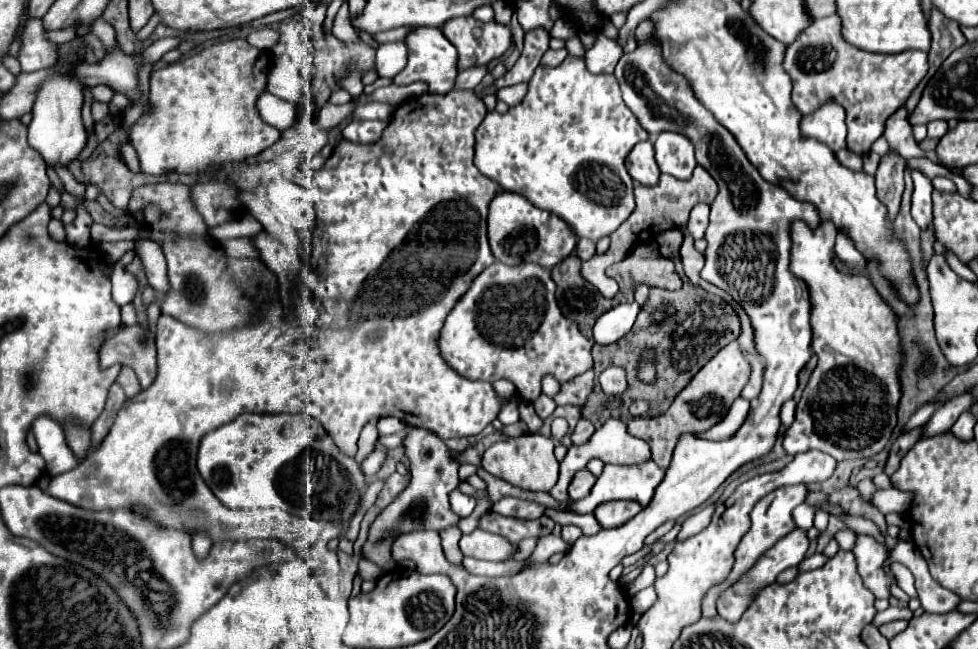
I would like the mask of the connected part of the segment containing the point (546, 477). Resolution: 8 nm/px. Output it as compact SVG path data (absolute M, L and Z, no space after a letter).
M525 434L523 438L509 438L493 444L487 448L481 460L484 470L501 480L507 480L513 486L529 488L529 490L543 490L549 492L559 476L559 462L553 456L553 440L541 434Z

